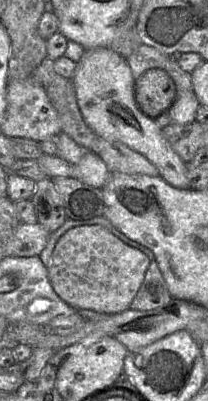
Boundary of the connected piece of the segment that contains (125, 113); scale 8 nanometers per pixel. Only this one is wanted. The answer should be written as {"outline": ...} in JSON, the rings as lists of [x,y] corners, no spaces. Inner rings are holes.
{"outline":[[[108,47],[85,50],[78,62],[72,79],[76,100],[86,125],[97,135],[109,141],[120,142],[147,158],[158,169],[160,176],[174,188],[190,189],[186,163],[171,148],[162,129],[155,120],[146,116],[139,109],[135,100],[135,79],[126,59]]]}

